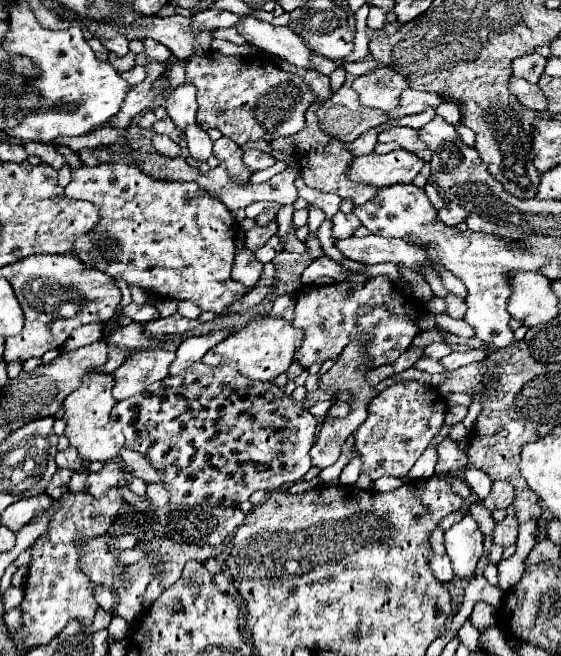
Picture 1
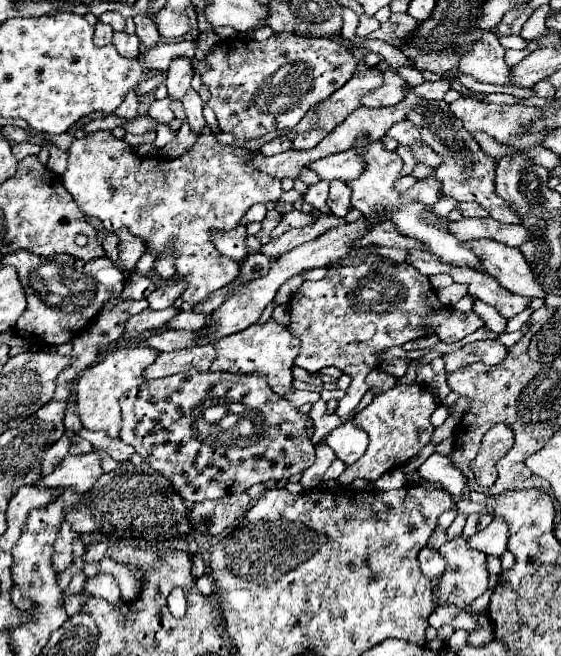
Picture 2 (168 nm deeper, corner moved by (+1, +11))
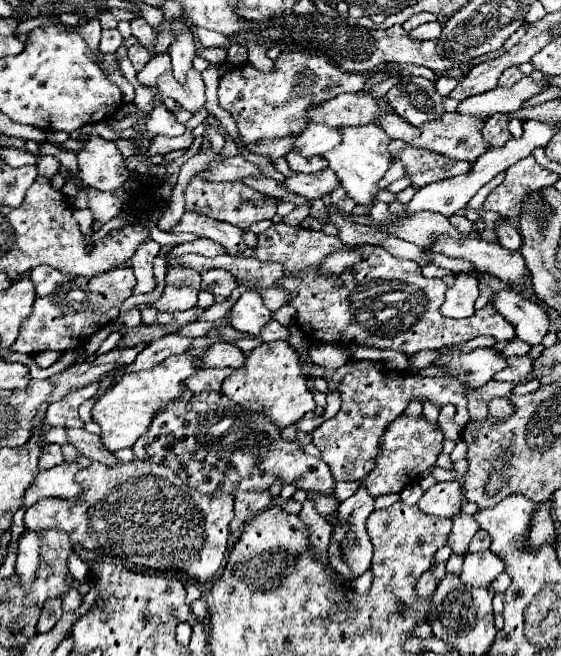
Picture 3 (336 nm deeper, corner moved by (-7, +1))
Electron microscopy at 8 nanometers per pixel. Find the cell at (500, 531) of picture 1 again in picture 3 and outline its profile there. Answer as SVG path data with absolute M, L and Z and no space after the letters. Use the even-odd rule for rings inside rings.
M485 550L465 556L459 578L467 586L483 588L489 586L503 570L505 570L505 562L499 556L495 556L491 550Z

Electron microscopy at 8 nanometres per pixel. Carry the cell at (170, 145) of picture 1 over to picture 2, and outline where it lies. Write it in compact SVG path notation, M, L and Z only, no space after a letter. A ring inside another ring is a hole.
M139 116L139 118L129 120L125 130L131 134L147 134L147 132L155 130L155 126L157 126L157 122L151 120L151 116Z

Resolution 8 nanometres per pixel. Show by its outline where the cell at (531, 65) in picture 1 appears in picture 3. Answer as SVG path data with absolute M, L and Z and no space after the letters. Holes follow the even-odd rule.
M517 66L507 68L507 70L501 74L501 78L499 78L499 86L503 86L503 88L513 86L515 82L519 82L519 78L521 78L521 76L523 76L523 74L521 74L521 70L519 70Z

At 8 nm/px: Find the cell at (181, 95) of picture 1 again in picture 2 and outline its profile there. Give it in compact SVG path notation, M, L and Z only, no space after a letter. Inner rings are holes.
M179 58L173 60L169 70L167 70L167 90L169 90L169 98L181 102L183 96L187 94L187 90L191 88L191 78L193 78L193 68L189 64L187 58Z

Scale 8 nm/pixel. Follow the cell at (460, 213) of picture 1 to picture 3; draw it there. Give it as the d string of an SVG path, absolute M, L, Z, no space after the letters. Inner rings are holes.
M509 220L497 224L495 232L499 236L499 244L501 246L505 246L507 250L519 250L519 246L521 246L521 234L519 234L519 230Z

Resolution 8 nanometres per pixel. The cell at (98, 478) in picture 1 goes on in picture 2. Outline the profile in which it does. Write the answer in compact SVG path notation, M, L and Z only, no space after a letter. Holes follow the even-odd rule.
M97 452L67 456L49 476L41 476L35 486L43 488L67 488L73 486L77 492L87 492L103 474L101 458Z

